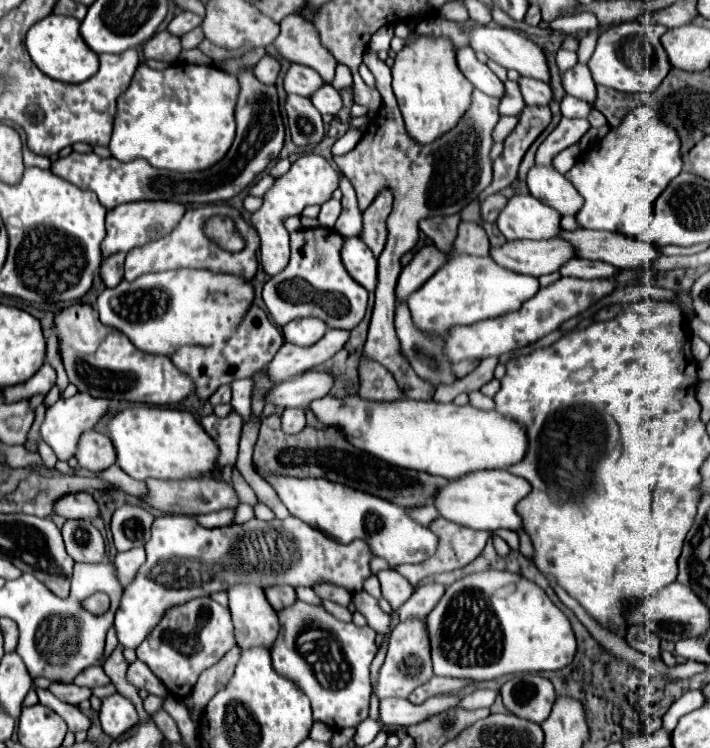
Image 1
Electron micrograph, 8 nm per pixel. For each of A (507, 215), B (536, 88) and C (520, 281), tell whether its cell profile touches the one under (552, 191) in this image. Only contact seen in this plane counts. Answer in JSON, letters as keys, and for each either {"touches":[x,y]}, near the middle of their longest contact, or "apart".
{"A":{"touches":[545,204]},"B":"apart","C":"apart"}

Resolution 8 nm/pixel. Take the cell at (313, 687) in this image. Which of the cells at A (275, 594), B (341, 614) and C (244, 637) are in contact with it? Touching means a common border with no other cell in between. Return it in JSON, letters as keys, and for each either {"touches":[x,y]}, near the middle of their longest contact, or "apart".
{"A":{"touches":[287,607]},"B":{"touches":[335,617]},"C":{"touches":[279,631]}}

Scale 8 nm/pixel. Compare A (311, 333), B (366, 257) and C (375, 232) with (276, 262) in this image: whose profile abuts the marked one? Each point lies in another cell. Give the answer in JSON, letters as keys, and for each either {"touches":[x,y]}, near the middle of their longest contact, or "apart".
{"A":"apart","B":"apart","C":"apart"}

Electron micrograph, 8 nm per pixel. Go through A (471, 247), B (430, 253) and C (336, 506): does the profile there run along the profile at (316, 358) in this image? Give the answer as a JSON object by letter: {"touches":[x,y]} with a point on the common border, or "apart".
{"A":"apart","B":"apart","C":"apart"}

